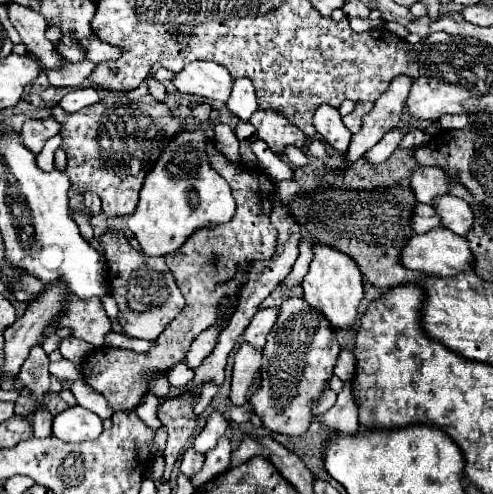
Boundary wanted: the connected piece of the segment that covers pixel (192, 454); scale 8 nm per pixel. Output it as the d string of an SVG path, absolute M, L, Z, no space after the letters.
M187 448L183 454L183 460L181 460L181 472L187 476L193 476L195 472L201 470L203 460L205 460L205 456L195 452L195 448Z

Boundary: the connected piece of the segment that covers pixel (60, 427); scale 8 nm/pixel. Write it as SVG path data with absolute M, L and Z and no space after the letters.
M81 406L59 412L53 420L53 436L63 442L85 442L95 440L103 432L103 420Z

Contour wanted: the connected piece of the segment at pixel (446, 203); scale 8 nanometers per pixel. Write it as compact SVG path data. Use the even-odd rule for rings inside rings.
M437 196L433 200L433 208L441 218L441 226L449 228L451 232L465 236L473 226L473 212L469 210L467 202L453 196Z

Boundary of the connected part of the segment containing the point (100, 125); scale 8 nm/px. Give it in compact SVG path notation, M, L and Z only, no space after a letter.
M119 94L103 102L97 102L93 106L87 106L75 114L67 114L57 106L51 108L51 112L53 112L53 118L61 124L61 136L63 136L61 148L67 152L67 158L69 158L65 174L71 180L71 190L95 192L103 202L103 212L109 216L133 214L143 180L153 168L153 164L159 160L163 146L169 140L173 140L181 130L185 130L185 124L181 124L179 118L173 118L167 104L153 102L153 96L149 94L139 100L129 100L125 94Z

